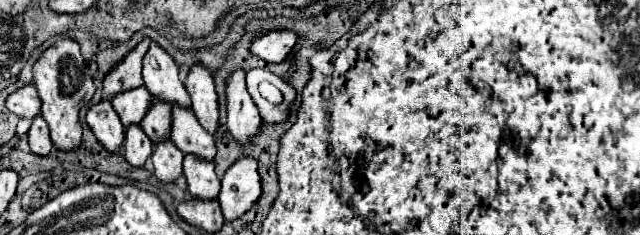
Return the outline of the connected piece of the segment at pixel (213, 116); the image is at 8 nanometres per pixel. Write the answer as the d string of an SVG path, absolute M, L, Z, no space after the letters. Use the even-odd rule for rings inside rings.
M193 63L185 77L185 87L191 97L191 107L199 123L209 133L215 133L219 107L217 107L217 93L215 93L215 85L213 85L209 67L205 67L203 63Z

